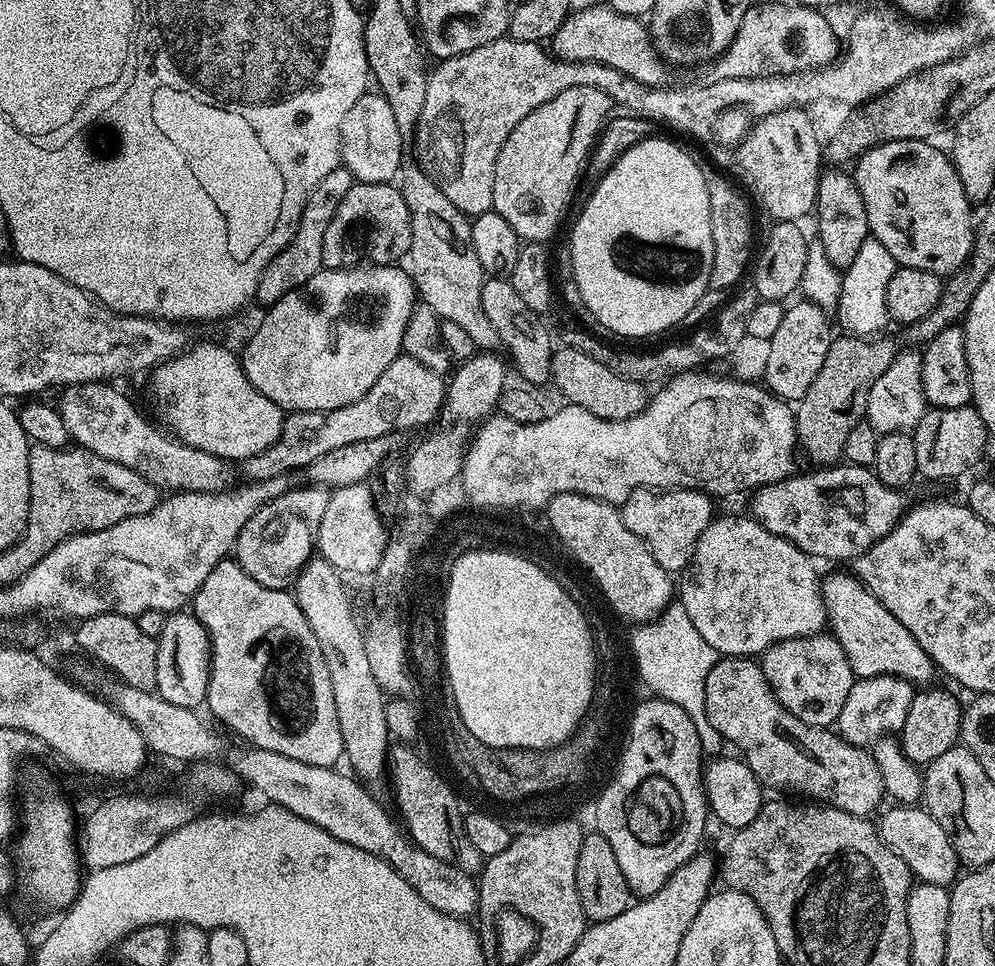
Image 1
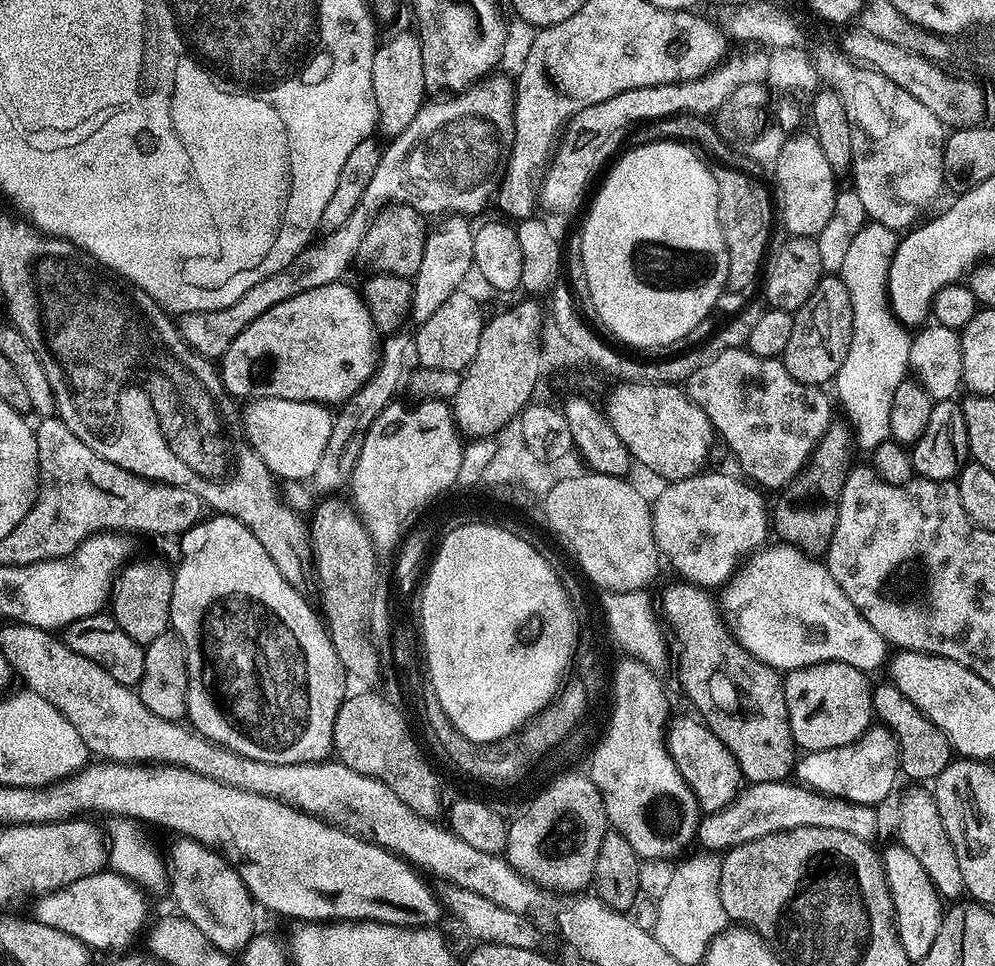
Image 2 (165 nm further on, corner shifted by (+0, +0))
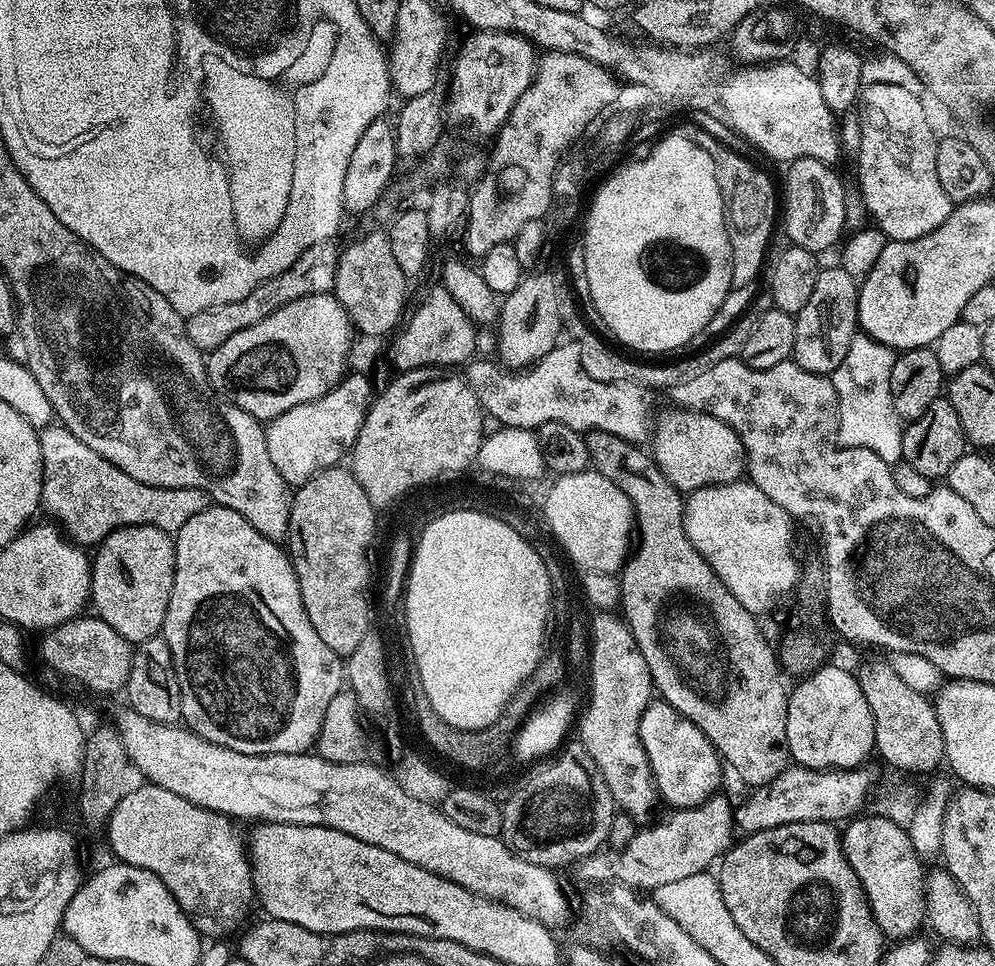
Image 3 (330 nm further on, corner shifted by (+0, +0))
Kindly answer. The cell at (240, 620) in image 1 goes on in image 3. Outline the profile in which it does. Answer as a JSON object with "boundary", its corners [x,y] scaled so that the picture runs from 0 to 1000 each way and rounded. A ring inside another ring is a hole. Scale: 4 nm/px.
{"boundary":[[[210,524],[203,532],[195,532],[191,540],[184,542],[175,553],[177,561],[177,589],[175,590],[175,611],[171,615],[171,627],[165,641],[164,660],[171,669],[171,677],[175,685],[175,698],[179,702],[181,715],[181,739],[184,748],[197,761],[209,766],[212,770],[227,772],[231,776],[239,776],[243,781],[299,781],[310,778],[317,771],[324,743],[328,743],[328,731],[336,724],[348,708],[347,684],[312,648],[312,640],[308,636],[308,627],[304,627],[304,611],[299,611],[299,598],[288,570],[278,560],[267,557],[230,526]]]}

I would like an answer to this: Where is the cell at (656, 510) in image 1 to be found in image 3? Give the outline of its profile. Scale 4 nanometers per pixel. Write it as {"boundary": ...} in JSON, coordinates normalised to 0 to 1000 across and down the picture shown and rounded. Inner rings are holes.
{"boundary":[[[748,495],[739,497],[737,501],[719,501],[718,503],[703,505],[690,510],[687,519],[687,543],[693,561],[702,569],[702,573],[706,573],[706,578],[710,578],[710,582],[714,582],[714,586],[722,594],[722,598],[726,598],[726,602],[730,602],[730,611],[734,611],[734,615],[738,615],[738,619],[742,619],[742,623],[746,623],[746,627],[750,627],[750,631],[754,631],[757,638],[761,640],[767,639],[767,634],[774,633],[791,613],[793,616],[804,604],[806,584],[800,581],[800,571],[796,568],[796,542],[798,543],[797,535],[793,534],[790,528],[786,528],[786,524],[782,524],[782,520],[774,520],[774,516],[770,516],[770,511],[766,511],[766,507],[762,507],[760,501]]]}

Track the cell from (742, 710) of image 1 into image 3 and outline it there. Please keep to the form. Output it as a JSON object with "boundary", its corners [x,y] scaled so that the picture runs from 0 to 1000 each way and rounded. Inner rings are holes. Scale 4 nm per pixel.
{"boundary":[[[593,446],[590,448],[589,454],[591,457],[591,473],[594,483],[605,490],[609,495],[613,495],[613,499],[617,499],[617,503],[621,503],[621,507],[625,507],[625,511],[629,511],[629,516],[633,516],[635,521],[637,551],[641,558],[638,560],[631,579],[628,580],[626,588],[621,593],[623,602],[622,628],[627,629],[625,641],[630,646],[631,651],[634,652],[641,673],[645,673],[645,681],[649,681],[649,689],[655,699],[656,713],[661,717],[662,724],[668,725],[673,731],[677,731],[677,735],[681,735],[689,744],[697,747],[697,752],[702,752],[702,756],[706,756],[706,760],[710,760],[710,764],[714,764],[714,768],[718,771],[720,777],[724,780],[725,788],[731,794],[733,791],[740,798],[742,806],[749,807],[752,814],[756,816],[765,816],[767,812],[775,812],[776,807],[785,803],[794,791],[792,765],[790,764],[790,739],[792,738],[794,716],[791,711],[788,713],[789,701],[786,699],[782,675],[777,664],[775,667],[768,659],[768,654],[764,651],[765,643],[757,638],[754,631],[750,631],[750,627],[746,627],[746,623],[742,623],[742,619],[738,619],[738,615],[734,615],[734,611],[730,611],[730,602],[726,602],[726,598],[722,598],[722,594],[718,592],[714,582],[710,582],[710,578],[706,578],[706,573],[702,573],[702,569],[693,561],[687,543],[688,514],[675,502],[673,495],[669,495],[669,491],[665,491],[665,487],[659,481],[658,475],[652,469],[650,472],[646,463],[633,460],[618,452],[617,449]]]}

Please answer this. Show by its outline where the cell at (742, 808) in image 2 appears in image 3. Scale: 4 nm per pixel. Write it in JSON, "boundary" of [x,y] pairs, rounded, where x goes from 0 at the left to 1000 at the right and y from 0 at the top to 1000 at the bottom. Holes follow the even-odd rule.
{"boundary":[[[721,822],[701,836],[681,836],[672,842],[668,849],[640,859],[627,878],[594,882],[592,886],[578,891],[580,909],[595,915],[591,917],[618,913],[638,921],[656,921],[669,914],[684,914],[686,910],[703,903],[712,903],[737,873],[737,829],[732,829],[727,822]]]}

